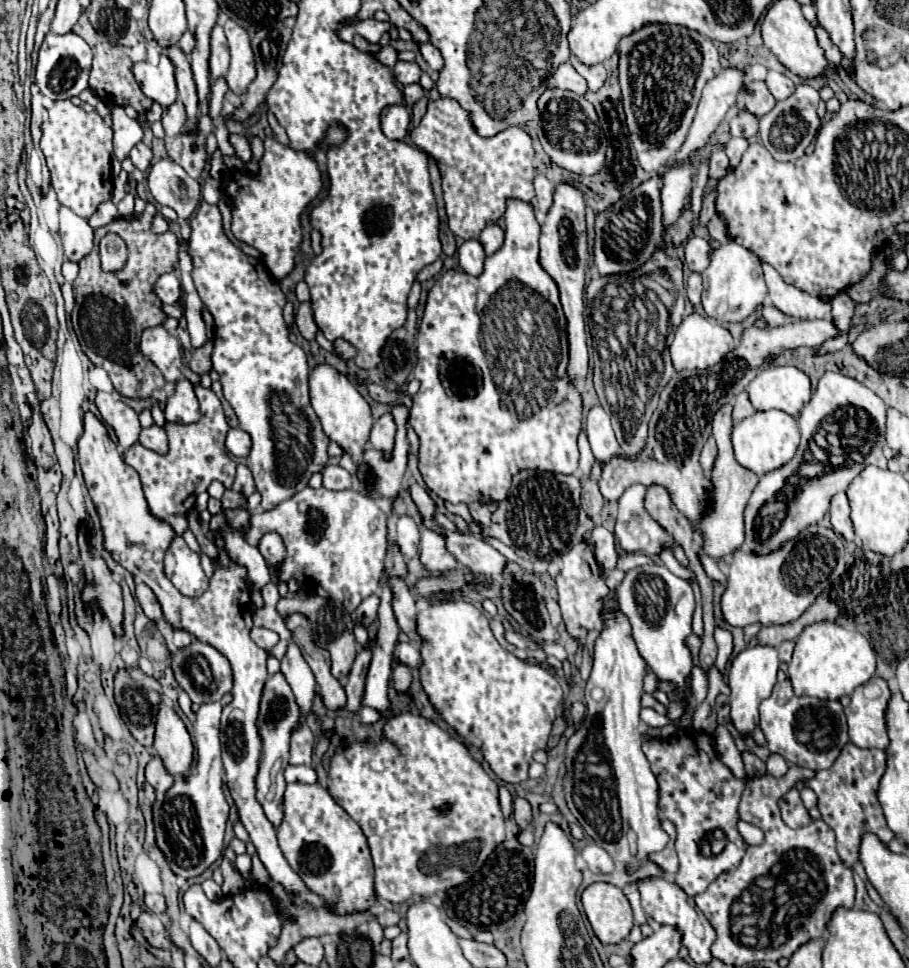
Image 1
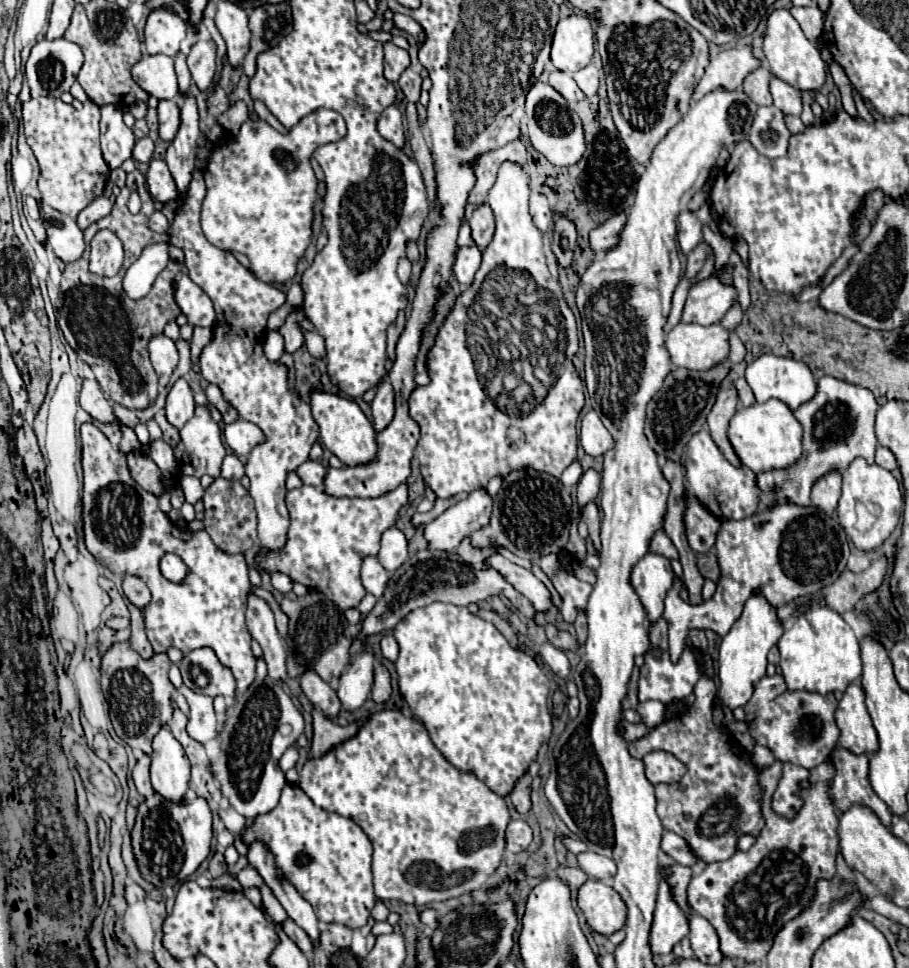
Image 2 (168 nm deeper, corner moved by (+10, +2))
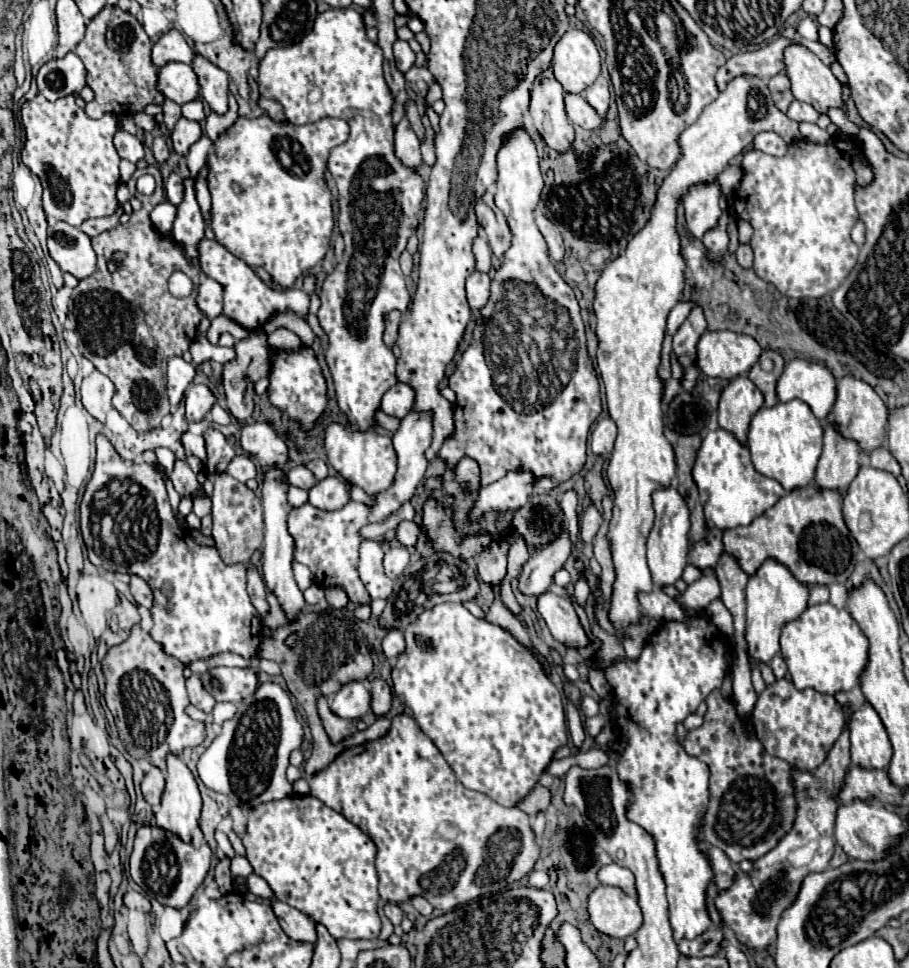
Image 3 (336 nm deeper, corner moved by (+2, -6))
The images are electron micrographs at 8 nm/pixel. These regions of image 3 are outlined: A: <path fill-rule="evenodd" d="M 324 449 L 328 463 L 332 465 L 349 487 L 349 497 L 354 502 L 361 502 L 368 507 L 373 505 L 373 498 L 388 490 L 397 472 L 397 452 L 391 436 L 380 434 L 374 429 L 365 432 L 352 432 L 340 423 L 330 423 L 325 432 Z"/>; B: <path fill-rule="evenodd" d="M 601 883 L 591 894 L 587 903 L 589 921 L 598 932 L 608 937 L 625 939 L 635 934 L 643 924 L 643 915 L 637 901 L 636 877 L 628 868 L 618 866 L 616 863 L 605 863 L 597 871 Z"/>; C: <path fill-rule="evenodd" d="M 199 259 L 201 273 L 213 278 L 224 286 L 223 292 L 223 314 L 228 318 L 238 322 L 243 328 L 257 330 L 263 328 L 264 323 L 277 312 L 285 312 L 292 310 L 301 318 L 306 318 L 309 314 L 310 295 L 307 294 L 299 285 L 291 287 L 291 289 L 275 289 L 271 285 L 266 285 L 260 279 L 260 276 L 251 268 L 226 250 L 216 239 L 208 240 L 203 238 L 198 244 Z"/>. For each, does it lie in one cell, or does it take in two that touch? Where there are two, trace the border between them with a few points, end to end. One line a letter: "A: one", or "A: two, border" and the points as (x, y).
A: two, border (348, 484), (357, 485), (372, 498)
B: two, border (601, 885), (614, 885), (636, 898)
C: one

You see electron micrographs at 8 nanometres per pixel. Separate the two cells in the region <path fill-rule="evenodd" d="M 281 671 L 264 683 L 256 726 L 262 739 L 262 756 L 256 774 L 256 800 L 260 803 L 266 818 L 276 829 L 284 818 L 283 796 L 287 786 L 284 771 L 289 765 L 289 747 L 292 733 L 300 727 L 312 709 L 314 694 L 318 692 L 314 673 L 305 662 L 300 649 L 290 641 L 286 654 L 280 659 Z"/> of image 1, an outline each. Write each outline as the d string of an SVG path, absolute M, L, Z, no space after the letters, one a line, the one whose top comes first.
M294 641L288 643L286 654L280 661L281 674L290 685L301 711L301 721L304 722L312 709L314 694L318 692L314 673Z
M281 671L269 678L264 683L260 709L256 726L262 739L262 756L260 757L259 770L256 774L256 800L260 803L266 814L266 818L276 829L284 818L283 796L287 786L284 771L289 765L289 747L292 733L296 727L300 727L301 711L297 706L296 698L290 685L286 682Z

